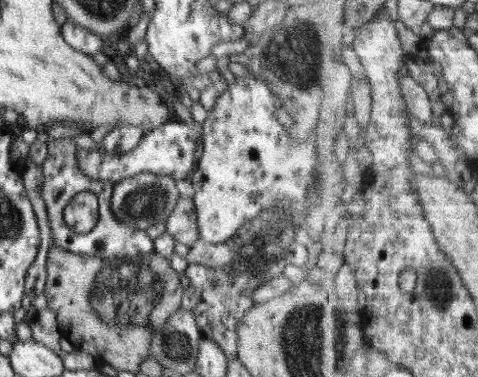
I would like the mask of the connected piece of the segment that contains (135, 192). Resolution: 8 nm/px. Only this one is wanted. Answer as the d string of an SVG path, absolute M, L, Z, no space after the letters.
M145 172L115 183L109 202L114 216L120 222L146 230L157 223L164 223L172 214L177 200L179 200L179 189L173 179L165 177L165 175L153 175L151 172Z

